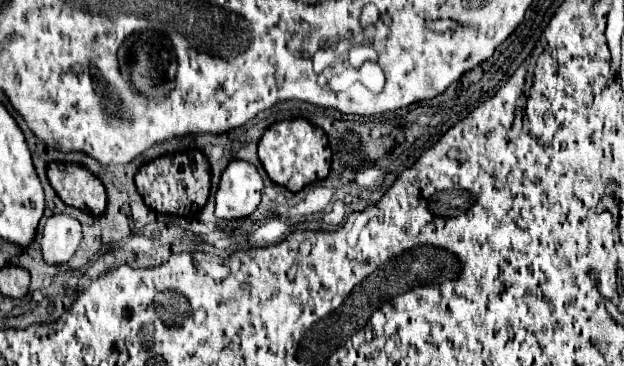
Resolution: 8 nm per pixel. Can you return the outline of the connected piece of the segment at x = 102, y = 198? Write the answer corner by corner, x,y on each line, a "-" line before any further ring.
76,162
48,164
48,180
60,200
78,210
100,214
106,208
106,192
102,182

